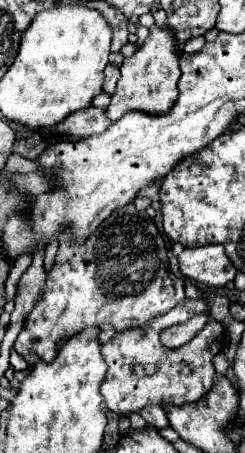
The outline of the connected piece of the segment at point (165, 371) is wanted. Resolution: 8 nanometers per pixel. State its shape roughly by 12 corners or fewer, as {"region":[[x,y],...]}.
{"region":[[186,298],[142,328],[102,344],[108,410],[190,404],[214,378],[224,326],[208,320],[188,344],[160,332],[194,314]]}

